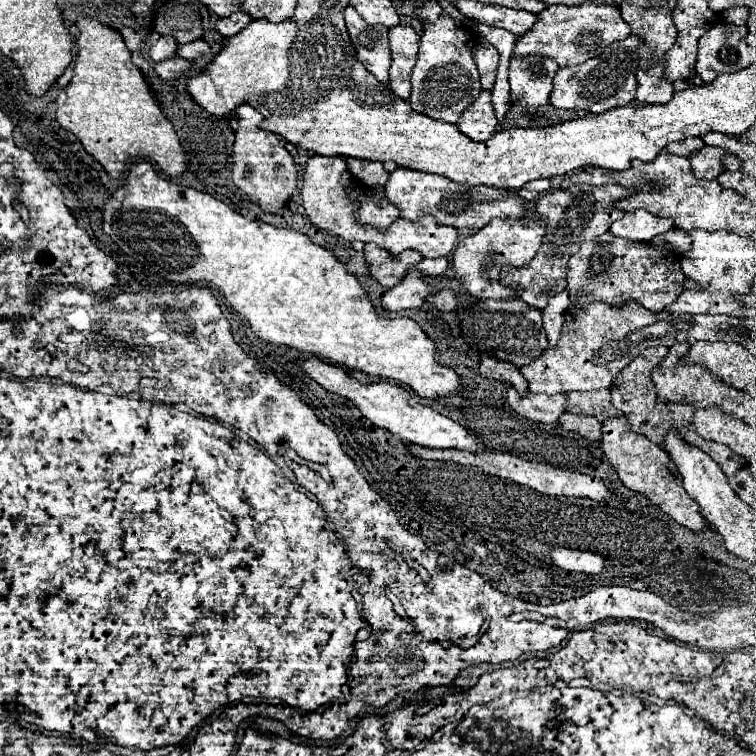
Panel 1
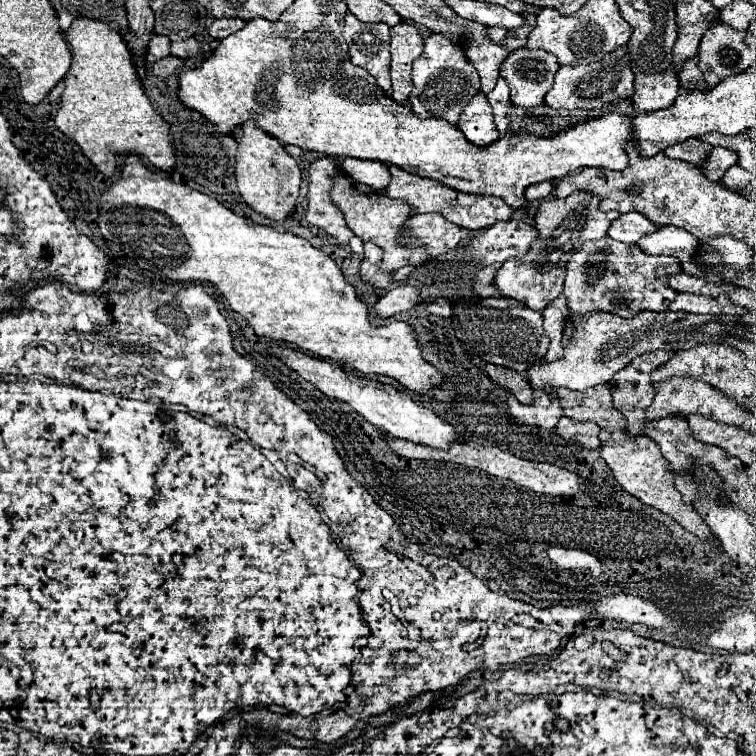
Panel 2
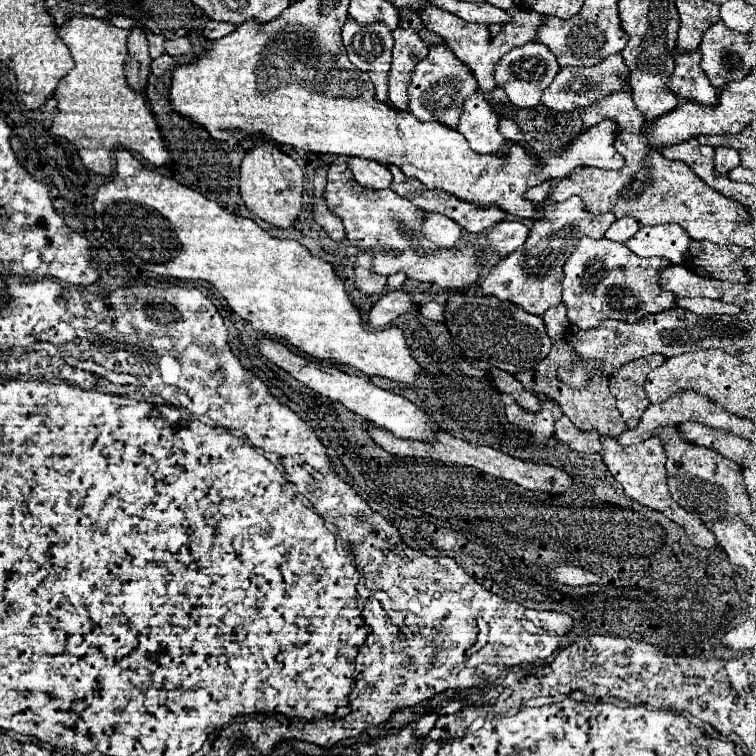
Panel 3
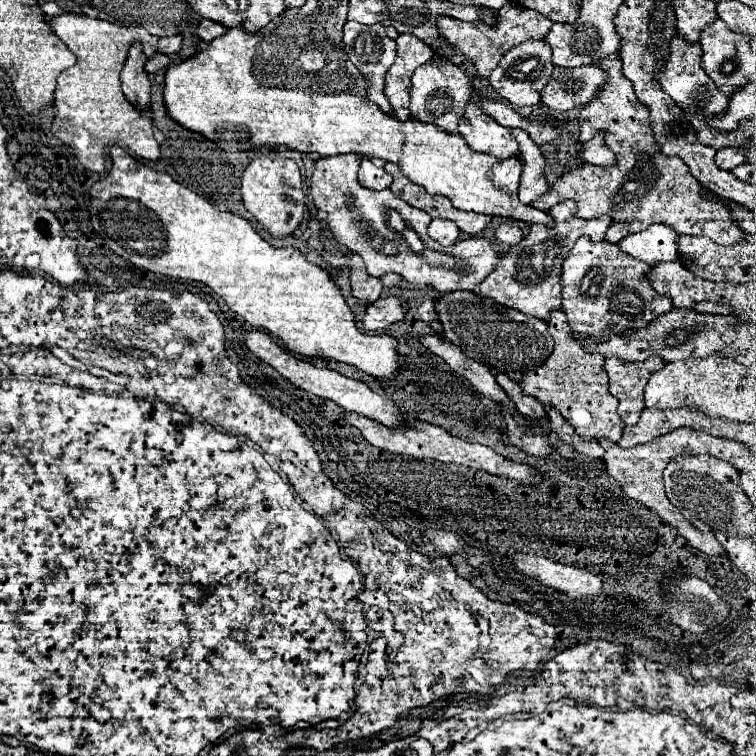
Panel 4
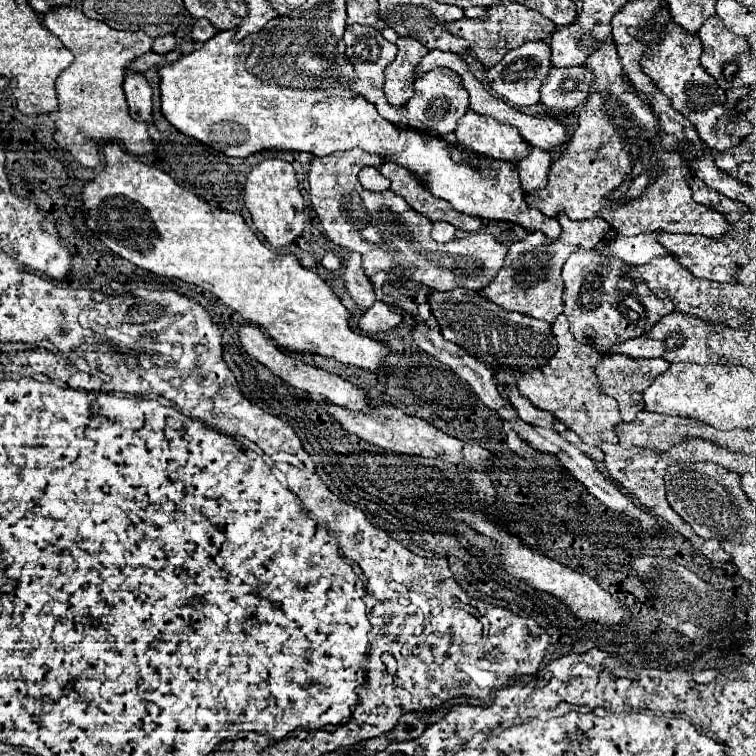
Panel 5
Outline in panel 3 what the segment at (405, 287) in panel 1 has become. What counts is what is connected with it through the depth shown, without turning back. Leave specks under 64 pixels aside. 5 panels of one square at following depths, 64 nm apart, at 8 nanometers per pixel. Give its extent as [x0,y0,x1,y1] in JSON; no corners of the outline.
[368,292,412,328]

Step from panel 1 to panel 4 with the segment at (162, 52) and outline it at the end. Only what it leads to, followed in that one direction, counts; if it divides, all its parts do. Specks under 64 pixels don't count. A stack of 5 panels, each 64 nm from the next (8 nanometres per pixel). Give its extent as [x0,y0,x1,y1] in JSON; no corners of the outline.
[48,12,160,172]

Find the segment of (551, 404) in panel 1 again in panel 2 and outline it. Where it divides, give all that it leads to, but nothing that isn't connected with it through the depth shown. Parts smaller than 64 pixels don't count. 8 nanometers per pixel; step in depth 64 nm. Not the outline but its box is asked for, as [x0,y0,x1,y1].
[508,392,562,430]

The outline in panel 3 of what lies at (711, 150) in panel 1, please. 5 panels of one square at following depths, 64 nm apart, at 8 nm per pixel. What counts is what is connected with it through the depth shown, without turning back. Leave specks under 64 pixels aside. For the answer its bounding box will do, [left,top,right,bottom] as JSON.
[714,148,740,174]

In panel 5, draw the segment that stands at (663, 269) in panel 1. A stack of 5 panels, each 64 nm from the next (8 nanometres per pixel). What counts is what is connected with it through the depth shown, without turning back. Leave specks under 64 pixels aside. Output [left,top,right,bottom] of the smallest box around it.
[562,248,674,354]

